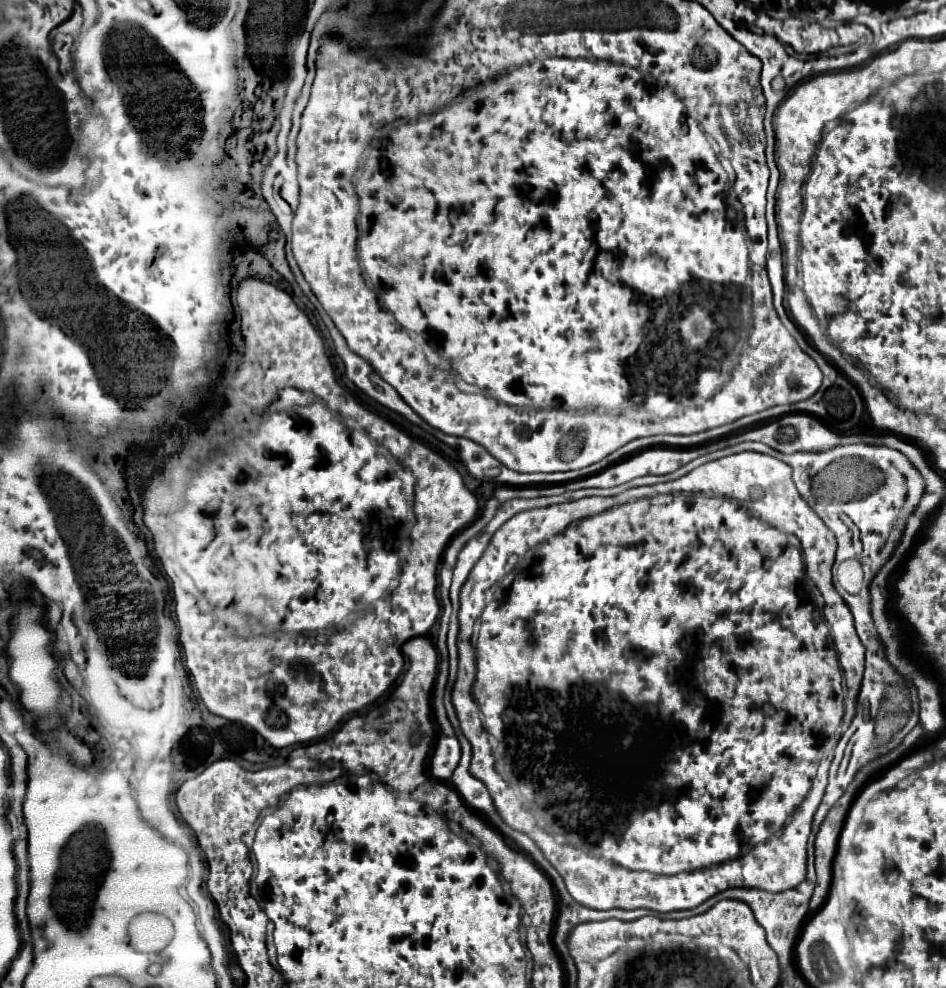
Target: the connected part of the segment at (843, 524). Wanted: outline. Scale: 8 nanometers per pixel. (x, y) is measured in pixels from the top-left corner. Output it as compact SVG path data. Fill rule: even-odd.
M750 441L748 443L732 445L732 447L726 447L726 449L720 449L720 451L710 451L708 455L702 455L692 460L684 467L680 467L678 471L670 473L670 475L664 475L664 477L640 477L640 479L634 479L630 483L624 483L624 487L632 489L632 487L638 487L638 485L654 485L654 483L662 483L662 481L672 481L672 479L678 479L678 477L686 475L695 467L712 461L712 459L720 459L724 455L732 455L732 453L740 453L740 451L766 453L766 455L772 455L772 457L788 463L794 469L794 483L796 483L800 495L822 517L822 521L834 531L834 535L838 539L838 553L836 553L836 563L834 563L834 575L838 571L840 561L850 559L852 557L852 549L854 549L856 559L864 565L866 581L868 583L874 577L872 561L876 557L874 555L872 557L864 555L864 549L862 549L863 539L870 541L870 547L882 547L877 554L877 562L881 560L880 563L884 564L899 542L907 519L918 506L925 488L924 480L911 462L899 451L884 445L856 443L856 445L832 447L832 449L820 451L820 453L802 451L802 453L784 455L784 453L764 445L764 443L750 443ZM840 461L842 461L842 465L840 465L842 469L836 469L836 471L844 471L844 467L846 467L846 487L838 485L838 483L842 483L842 481L838 481L838 475L844 475L844 473L830 473L830 465L832 463L840 463ZM886 462L891 462L892 465L886 465ZM884 467L886 467L886 471L884 471Z

